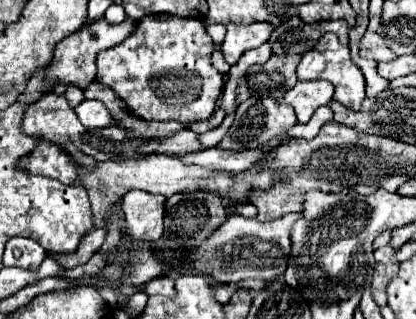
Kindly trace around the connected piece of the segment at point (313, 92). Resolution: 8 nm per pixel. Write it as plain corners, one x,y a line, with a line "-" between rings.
298,81
290,91
284,93
284,103
296,111
300,123
306,123
314,111
328,105
334,95
334,85
328,81

